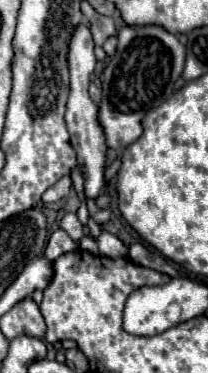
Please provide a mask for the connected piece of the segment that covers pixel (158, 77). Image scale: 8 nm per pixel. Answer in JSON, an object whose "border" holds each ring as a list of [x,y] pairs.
{"border":[[[125,25],[117,37],[117,53],[109,59],[103,71],[103,103],[99,107],[99,123],[105,131],[107,145],[113,149],[125,149],[143,133],[143,115],[159,103],[171,99],[173,85],[185,67],[185,47],[173,33],[159,25]]]}

